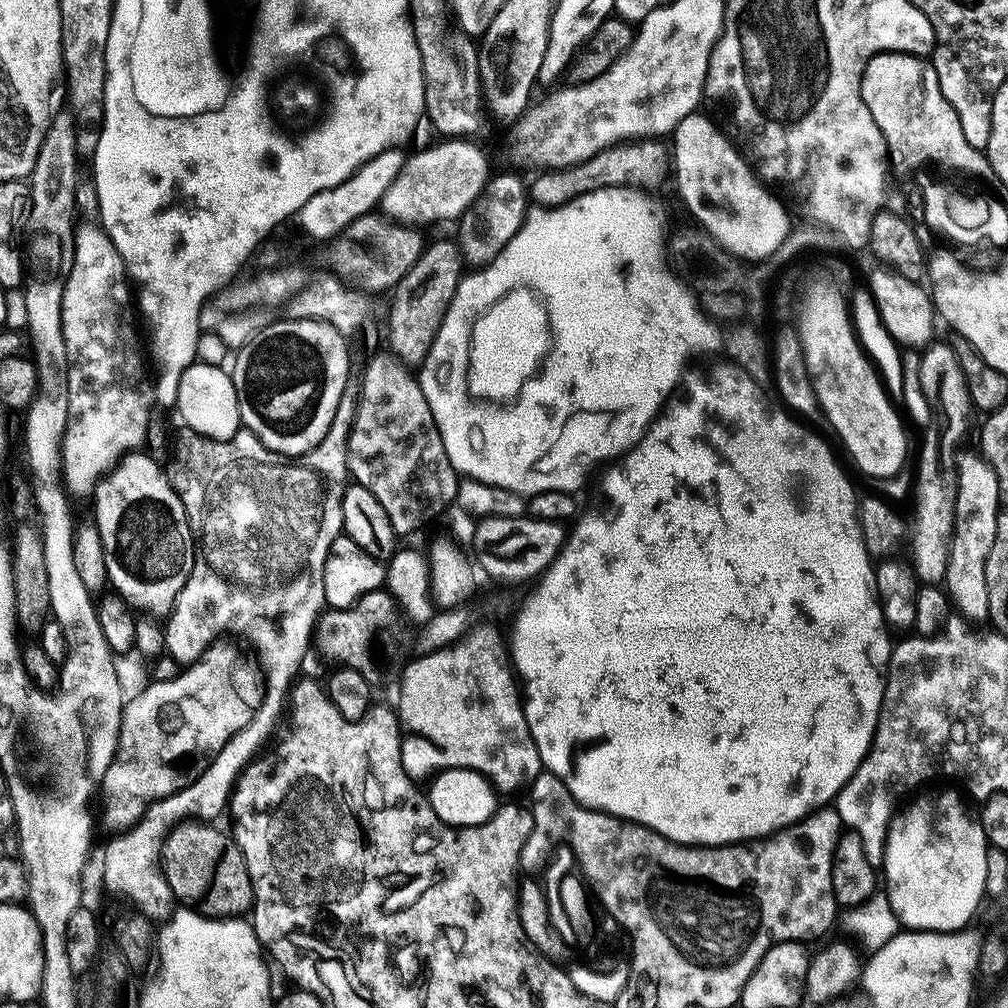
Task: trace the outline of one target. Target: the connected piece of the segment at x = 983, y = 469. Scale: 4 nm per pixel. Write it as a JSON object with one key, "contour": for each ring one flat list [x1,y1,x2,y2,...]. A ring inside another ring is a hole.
{"contour":[[970,452,962,457,956,469,956,509,952,545,944,584,955,611,968,622,988,620,988,591,986,590,986,557,994,546,994,534,1002,511,998,480,983,455]]}

